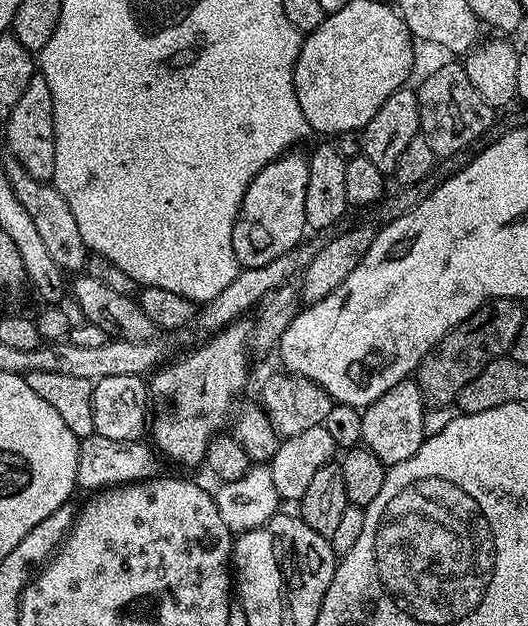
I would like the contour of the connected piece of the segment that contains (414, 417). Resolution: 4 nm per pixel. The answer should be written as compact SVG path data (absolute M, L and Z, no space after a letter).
M417 379L401 380L399 384L392 386L392 390L380 394L376 402L361 409L362 444L372 450L372 454L376 454L376 458L380 458L380 462L387 466L404 462L404 458L412 458L412 454L420 450L423 440L426 439L424 414L427 410Z

